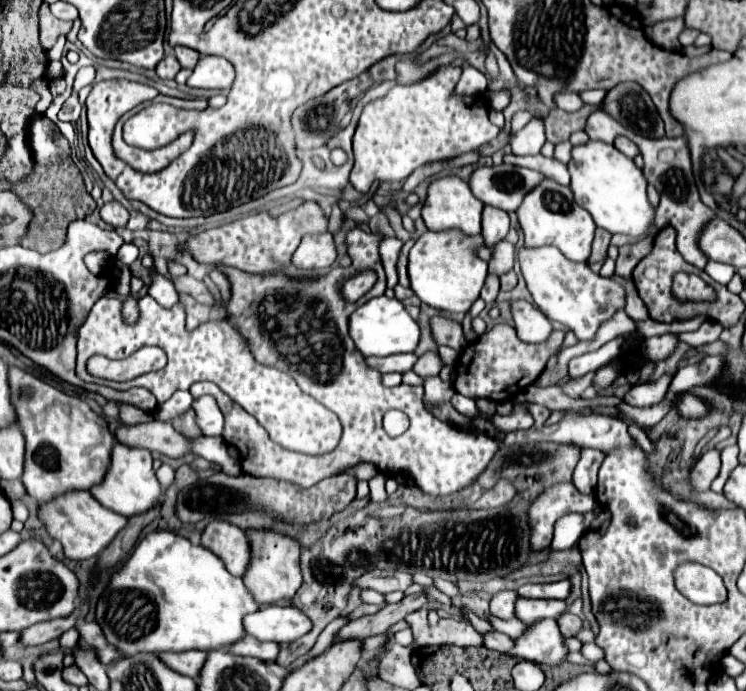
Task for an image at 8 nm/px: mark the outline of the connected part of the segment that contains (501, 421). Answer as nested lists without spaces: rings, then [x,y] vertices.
[[[515,406],[509,416],[493,414],[493,416],[489,416],[489,420],[497,426],[497,430],[505,430],[505,432],[511,432],[511,430],[529,430],[533,426],[533,422],[535,422],[531,418],[531,414],[523,406]]]

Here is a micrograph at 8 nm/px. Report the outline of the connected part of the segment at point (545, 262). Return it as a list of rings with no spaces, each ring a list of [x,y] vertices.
[[[555,246],[521,248],[519,264],[527,288],[539,310],[545,310],[547,318],[569,328],[579,342],[591,342],[603,322],[611,320],[615,312],[625,308],[625,288],[613,280],[593,272],[589,264],[577,264],[567,260]]]

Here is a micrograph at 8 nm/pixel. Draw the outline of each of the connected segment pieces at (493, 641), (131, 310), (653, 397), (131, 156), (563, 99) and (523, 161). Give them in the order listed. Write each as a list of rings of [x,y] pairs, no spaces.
[[[491,632],[491,634],[483,634],[483,636],[485,636],[485,646],[491,650],[497,650],[501,654],[509,654],[509,650],[513,650],[513,638],[509,638],[507,634]]]
[[[129,294],[129,296],[125,296],[121,302],[123,302],[123,318],[125,318],[125,322],[129,322],[129,324],[137,322],[137,318],[139,318],[137,298],[135,298],[133,294]]]
[[[663,374],[657,380],[649,380],[645,384],[635,384],[627,394],[625,394],[625,402],[631,406],[653,406],[657,402],[661,402],[661,398],[665,398],[667,390],[669,390],[669,382],[671,382],[673,374]]]
[[[140,105],[119,118],[119,122],[115,126],[115,132],[113,132],[113,150],[115,150],[115,156],[119,160],[123,160],[125,164],[129,164],[133,170],[139,170],[143,174],[153,174],[153,172],[159,172],[159,170],[167,168],[177,156],[181,156],[191,146],[193,134],[187,132],[187,134],[179,136],[177,142],[171,142],[171,144],[157,148],[157,150],[133,148],[133,146],[125,144],[125,140],[121,138],[121,128],[123,128],[125,120],[128,120],[135,115],[135,112],[139,111]]]
[[[561,92],[561,94],[557,94],[555,96],[557,100],[555,100],[555,104],[561,108],[561,110],[565,110],[565,112],[579,112],[581,108],[583,108],[583,100],[579,98],[579,94],[575,94],[575,92]]]
[[[507,154],[503,160],[509,162],[509,164],[517,164],[517,166],[523,166],[523,168],[537,170],[537,172],[545,174],[547,178],[553,178],[559,184],[569,184],[571,182],[567,164],[559,162],[557,158],[545,158],[541,154],[537,154],[537,156],[515,156],[515,154]]]

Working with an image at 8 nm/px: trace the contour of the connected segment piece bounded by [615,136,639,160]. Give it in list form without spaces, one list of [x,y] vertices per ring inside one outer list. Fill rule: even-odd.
[[[623,136],[615,140],[615,148],[617,148],[619,152],[623,152],[623,154],[625,154],[627,158],[631,158],[631,160],[633,160],[633,158],[639,154],[637,146],[635,146],[635,144],[633,144],[629,138],[623,138]]]

